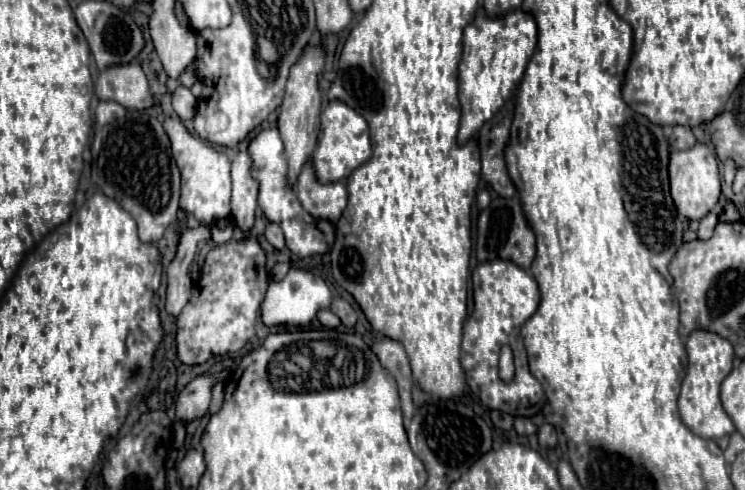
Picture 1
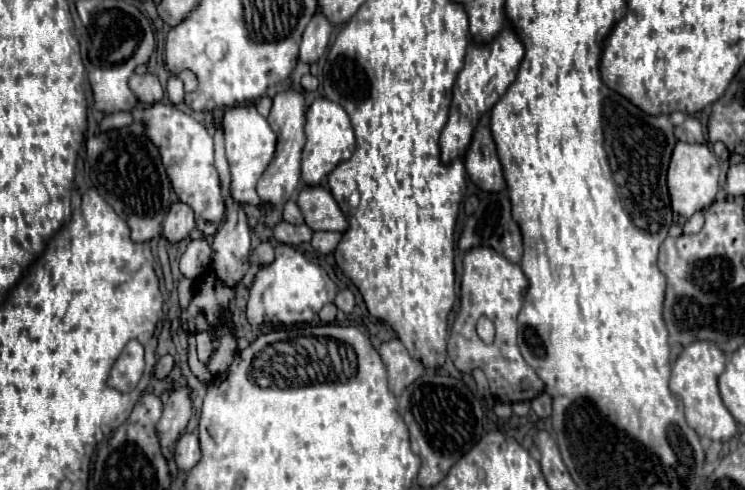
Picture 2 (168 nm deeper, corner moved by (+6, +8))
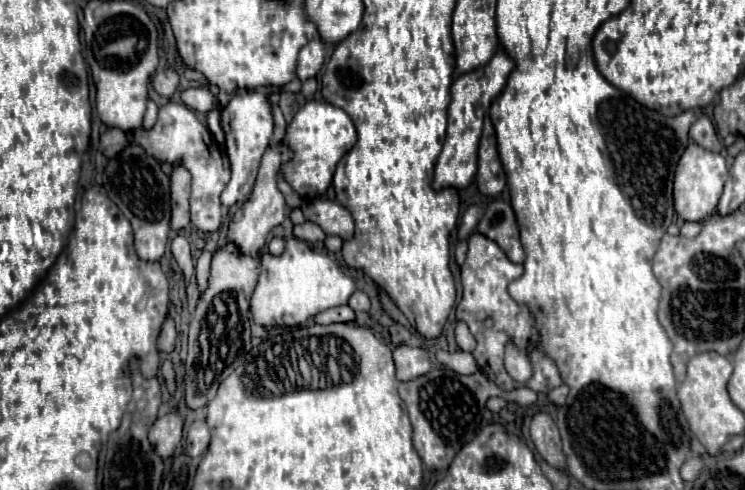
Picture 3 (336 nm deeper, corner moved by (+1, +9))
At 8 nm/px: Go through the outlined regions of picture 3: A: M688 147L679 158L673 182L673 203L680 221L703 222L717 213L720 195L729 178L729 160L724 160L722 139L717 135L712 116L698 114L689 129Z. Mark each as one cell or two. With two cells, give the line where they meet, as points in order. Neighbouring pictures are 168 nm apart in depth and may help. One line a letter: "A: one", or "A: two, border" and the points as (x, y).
A: two, border (690, 140), (710, 151), (722, 152)

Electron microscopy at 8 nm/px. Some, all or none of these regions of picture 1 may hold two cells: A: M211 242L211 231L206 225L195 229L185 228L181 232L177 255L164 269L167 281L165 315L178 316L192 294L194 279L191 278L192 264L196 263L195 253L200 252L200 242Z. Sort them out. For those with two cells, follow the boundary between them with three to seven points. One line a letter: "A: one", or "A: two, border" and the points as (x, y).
A: one

